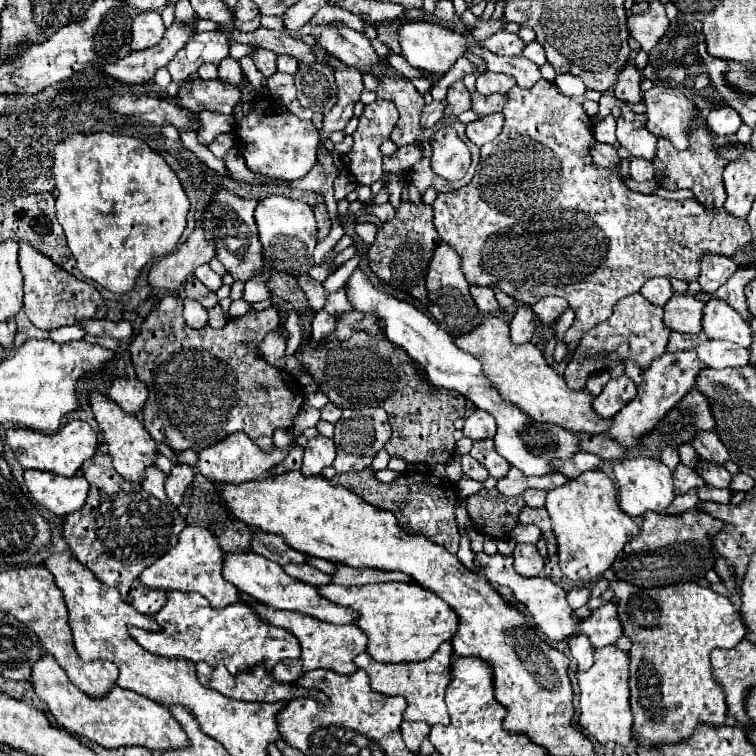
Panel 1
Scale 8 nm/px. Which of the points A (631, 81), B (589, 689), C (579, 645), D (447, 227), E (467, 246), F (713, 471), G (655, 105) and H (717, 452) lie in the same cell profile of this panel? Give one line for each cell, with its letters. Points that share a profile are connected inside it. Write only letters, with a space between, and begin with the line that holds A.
A
B
C
D E
F
G
H

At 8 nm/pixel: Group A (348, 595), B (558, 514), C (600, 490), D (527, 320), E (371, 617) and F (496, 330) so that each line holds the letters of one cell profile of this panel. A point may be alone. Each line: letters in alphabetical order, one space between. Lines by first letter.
A E
B C
D
F

